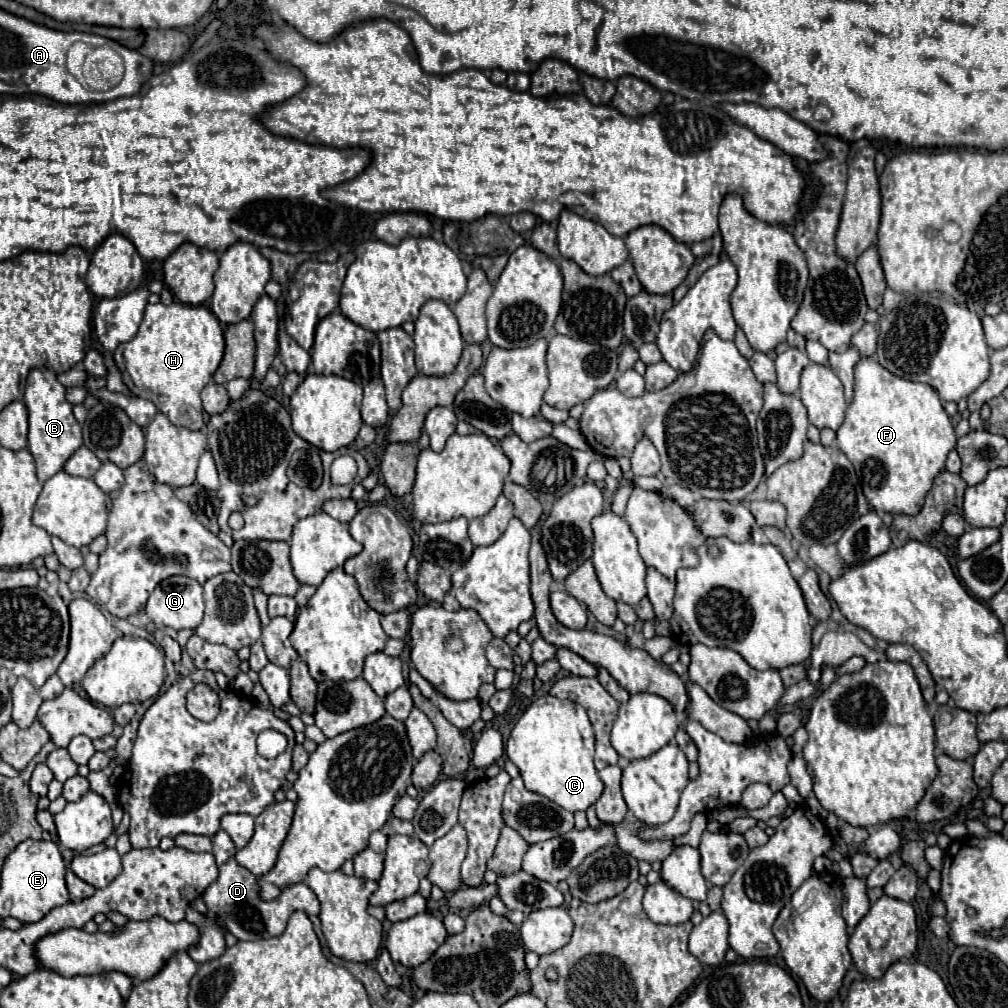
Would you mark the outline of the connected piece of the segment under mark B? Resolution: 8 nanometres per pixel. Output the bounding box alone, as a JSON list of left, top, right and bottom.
[25,368,83,484]

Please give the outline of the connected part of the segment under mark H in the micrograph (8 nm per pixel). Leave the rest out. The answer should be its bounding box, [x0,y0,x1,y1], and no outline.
[113,302,225,430]

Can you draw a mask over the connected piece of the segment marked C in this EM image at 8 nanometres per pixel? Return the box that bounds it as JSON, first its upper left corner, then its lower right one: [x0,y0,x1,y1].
[505,694,603,812]

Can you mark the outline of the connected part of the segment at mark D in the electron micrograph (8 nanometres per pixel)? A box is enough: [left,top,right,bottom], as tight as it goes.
[203,858,319,940]

